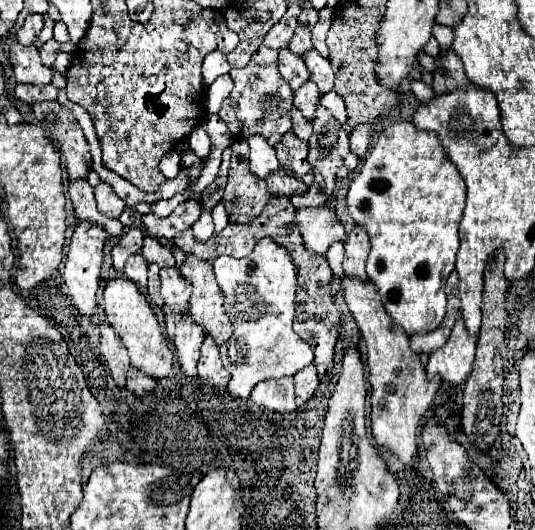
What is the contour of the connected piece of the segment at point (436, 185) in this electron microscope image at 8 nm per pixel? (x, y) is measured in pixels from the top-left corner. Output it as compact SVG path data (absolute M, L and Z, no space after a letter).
M408 121L388 125L378 141L374 143L370 155L366 157L362 169L352 179L348 189L348 213L354 221L364 227L370 235L370 255L366 259L368 279L378 287L382 303L394 323L398 323L408 335L434 331L446 313L446 293L444 283L454 271L456 251L460 245L458 225L466 201L466 183L458 169L444 153L438 135L432 131L418 131Z

